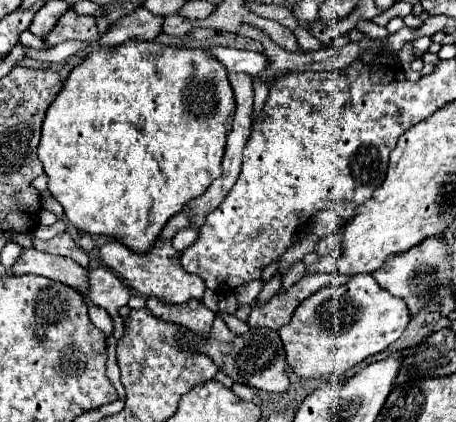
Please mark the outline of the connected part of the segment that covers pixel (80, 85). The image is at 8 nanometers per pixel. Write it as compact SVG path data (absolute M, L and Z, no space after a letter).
M128 40L116 46L114 50L92 52L80 66L76 66L70 72L68 80L64 82L60 96L50 104L46 112L46 120L42 126L42 140L38 146L38 158L48 176L48 190L62 204L64 216L72 222L72 226L88 234L110 236L114 240L120 240L132 252L146 254L156 242L164 224L174 214L178 214L190 200L202 196L206 188L220 176L220 170L222 170L220 164L226 148L226 128L230 132L230 124L236 108L234 94L226 74L228 74L226 68L202 48L170 48L156 42L140 42L140 40Z

